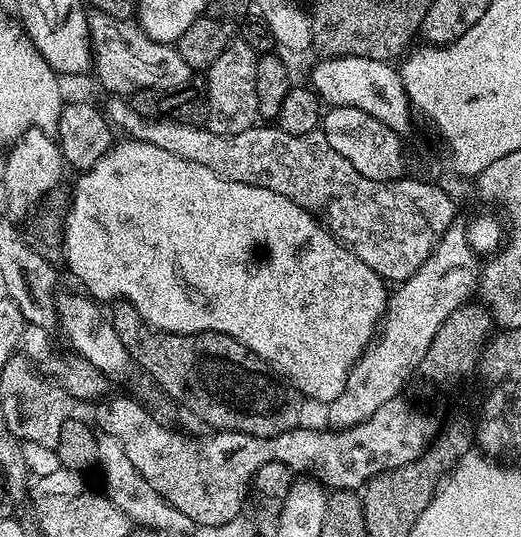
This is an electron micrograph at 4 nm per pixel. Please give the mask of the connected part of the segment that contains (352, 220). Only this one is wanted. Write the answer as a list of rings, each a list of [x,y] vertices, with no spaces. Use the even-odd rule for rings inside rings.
[[[115,97],[105,105],[105,116],[116,130],[124,129],[136,141],[144,141],[153,147],[161,147],[161,151],[169,151],[183,159],[201,163],[215,173],[221,173],[230,181],[243,181],[246,185],[265,187],[269,191],[277,191],[277,195],[285,195],[285,199],[293,199],[302,209],[317,211],[328,229],[336,237],[342,239],[354,252],[358,253],[372,269],[391,283],[400,283],[411,277],[425,263],[425,245],[417,245],[413,241],[413,215],[405,215],[405,205],[399,205],[399,189],[387,187],[385,179],[367,177],[345,159],[333,147],[329,147],[327,136],[321,131],[313,133],[286,133],[283,129],[259,129],[252,127],[238,130],[235,137],[218,137],[210,133],[210,128],[202,125],[190,125],[170,119],[148,119],[140,115],[134,108],[130,109],[121,98]]]

